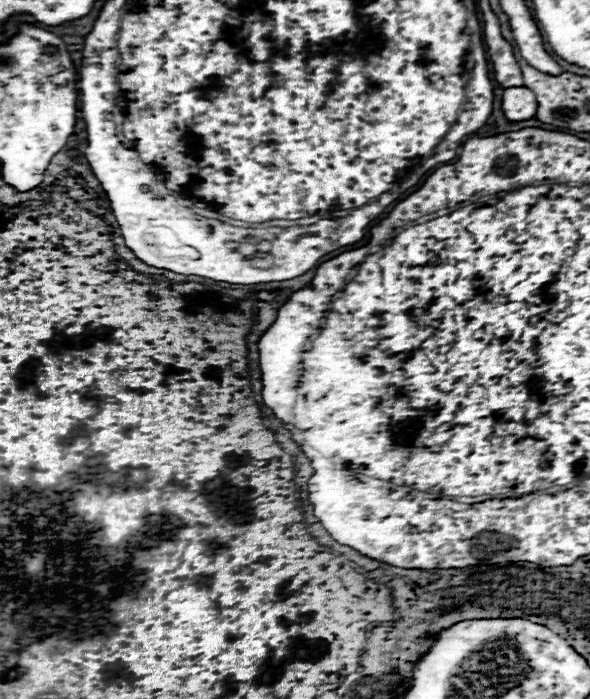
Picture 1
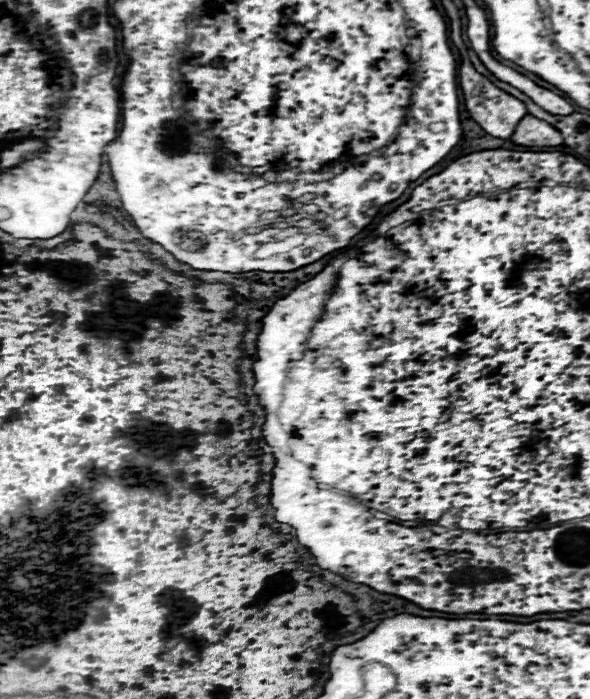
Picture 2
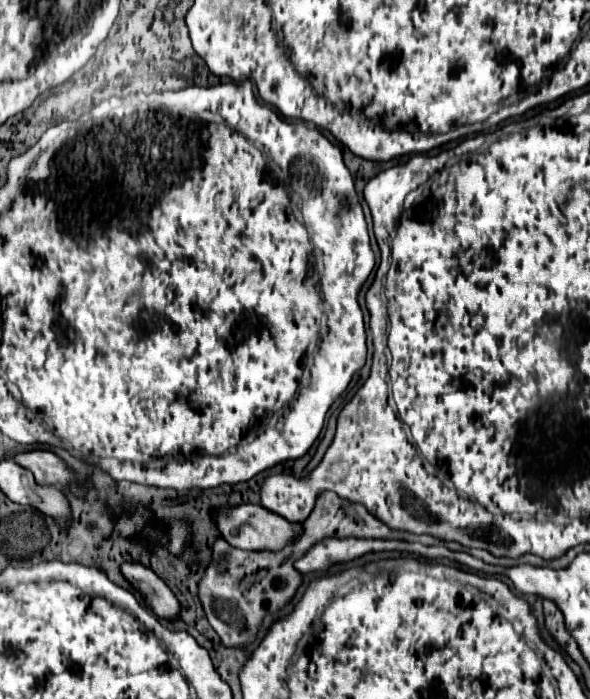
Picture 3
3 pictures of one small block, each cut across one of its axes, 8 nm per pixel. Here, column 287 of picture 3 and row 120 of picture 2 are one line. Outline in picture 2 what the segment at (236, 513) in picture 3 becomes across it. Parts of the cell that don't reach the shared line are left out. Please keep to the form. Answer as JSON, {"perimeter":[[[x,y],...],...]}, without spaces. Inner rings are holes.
{"perimeter":[[[526,114],[524,120],[516,126],[516,132],[510,136],[514,144],[522,146],[558,146],[564,142],[562,134],[548,122]]]}

